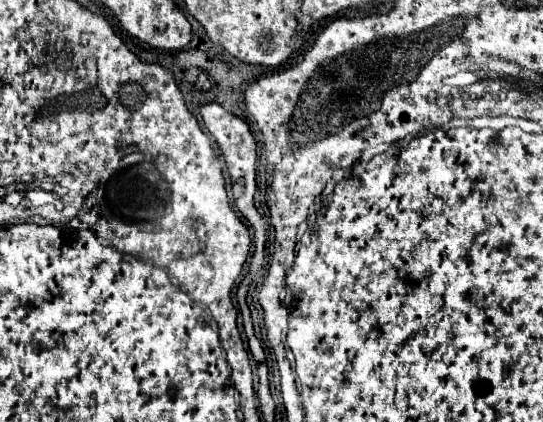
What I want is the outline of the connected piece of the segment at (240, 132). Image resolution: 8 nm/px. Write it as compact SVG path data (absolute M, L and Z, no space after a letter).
M206 103L200 107L200 115L206 123L206 129L210 131L210 135L216 139L222 155L224 155L224 161L226 161L226 167L228 167L228 173L230 173L230 183L232 183L232 193L234 193L234 203L236 207L240 209L240 213L246 217L246 221L252 225L252 227L260 227L262 223L262 217L258 215L256 207L254 207L254 191L256 191L256 181L254 181L254 173L256 173L256 143L254 143L254 137L246 125L244 119L224 111L218 103Z

